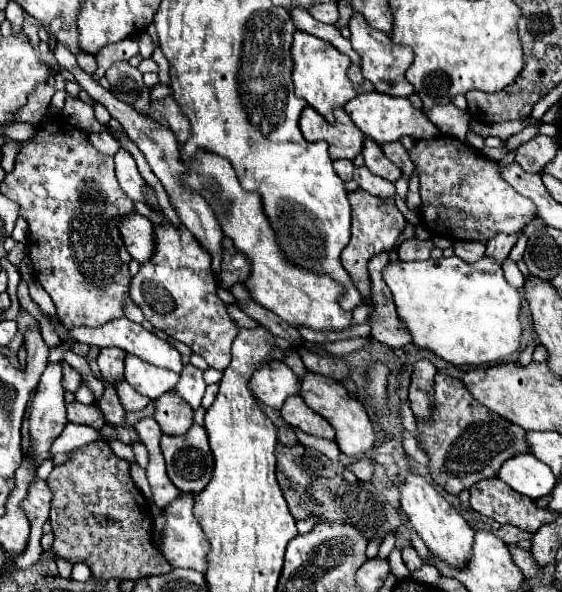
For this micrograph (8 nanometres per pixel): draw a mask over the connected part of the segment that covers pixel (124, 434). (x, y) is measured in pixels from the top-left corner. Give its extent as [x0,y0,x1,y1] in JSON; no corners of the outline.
[101,425,139,445]

